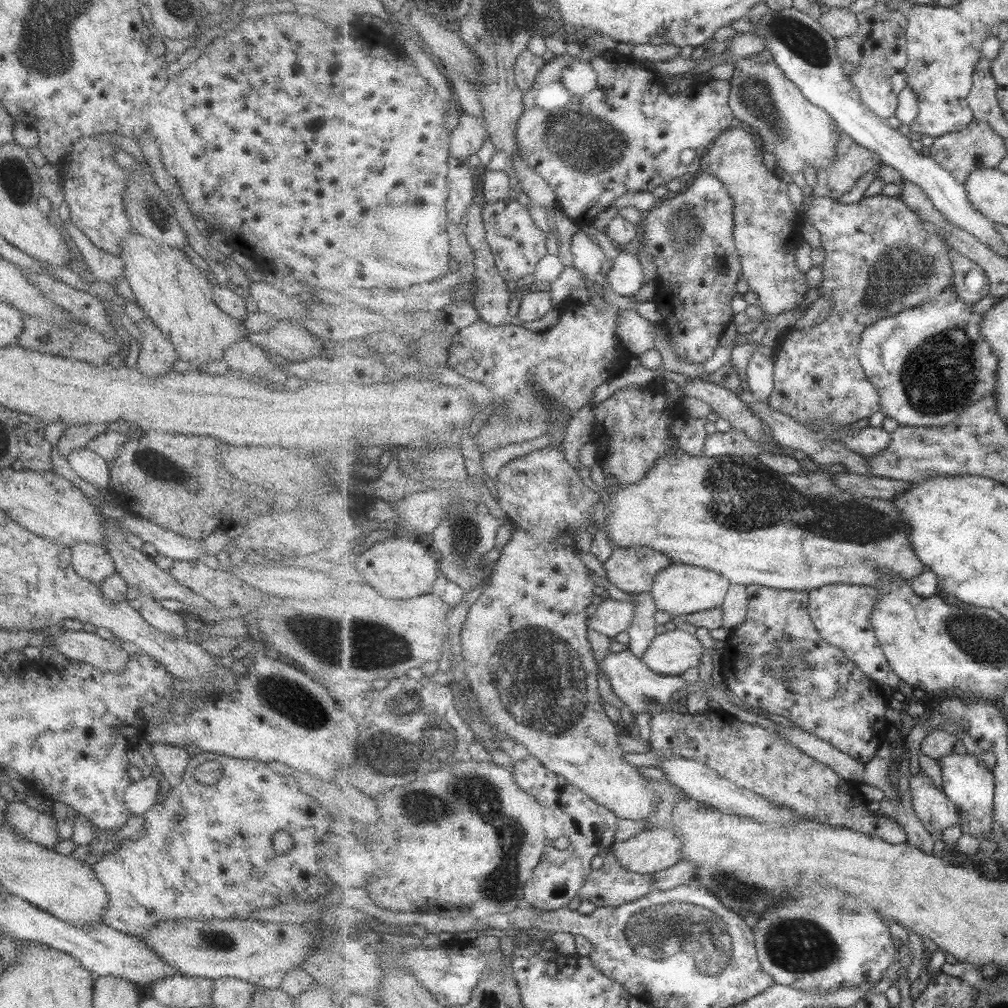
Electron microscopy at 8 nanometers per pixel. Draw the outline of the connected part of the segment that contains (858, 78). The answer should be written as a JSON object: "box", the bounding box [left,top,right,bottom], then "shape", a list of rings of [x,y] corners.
{"box":[837,1,908,120],"shape":[[[886,1],[877,3],[872,9],[858,14],[859,30],[855,35],[838,39],[837,51],[844,62],[845,76],[860,90],[861,101],[869,106],[875,115],[885,120],[895,117],[899,94],[908,85],[908,32],[907,17],[891,12]]]}

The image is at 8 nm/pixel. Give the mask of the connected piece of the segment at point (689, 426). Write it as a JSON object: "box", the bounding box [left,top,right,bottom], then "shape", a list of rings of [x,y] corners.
{"box":[671,413,712,456],"shape":[[[687,413],[681,415],[671,427],[671,435],[677,438],[682,450],[692,456],[704,456],[705,440],[708,436],[706,424],[712,416],[692,418]]]}

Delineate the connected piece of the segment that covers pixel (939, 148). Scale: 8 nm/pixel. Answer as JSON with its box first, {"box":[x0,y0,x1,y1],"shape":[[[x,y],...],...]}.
{"box":[929,119,1007,183],"shape":[[[977,119],[959,132],[937,137],[930,148],[931,153],[929,155],[933,157],[933,160],[952,171],[961,183],[966,183],[969,174],[975,170],[999,168],[1003,158],[1007,158],[1007,146],[1005,146],[1004,138],[997,134],[997,131],[993,130],[993,127],[987,122]]]}

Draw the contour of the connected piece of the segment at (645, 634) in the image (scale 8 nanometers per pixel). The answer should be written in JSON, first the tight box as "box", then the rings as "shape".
{"box":[626,592,657,658],"shape":[[[643,592],[639,595],[633,595],[631,602],[635,608],[635,618],[626,632],[629,634],[630,641],[628,648],[639,658],[647,654],[649,646],[657,638],[657,606],[653,599],[652,592]]]}

